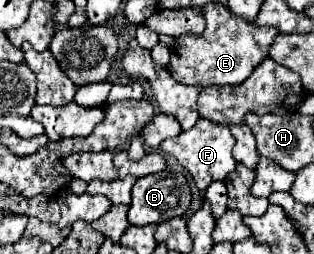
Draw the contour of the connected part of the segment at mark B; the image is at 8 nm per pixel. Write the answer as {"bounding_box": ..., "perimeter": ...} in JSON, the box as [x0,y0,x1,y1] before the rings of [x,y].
{"bounding_box":[129,171,191,225],"perimeter":[[[161,171],[155,175],[147,175],[137,179],[137,183],[133,185],[133,201],[129,205],[129,223],[131,225],[149,225],[149,223],[163,223],[169,221],[173,217],[179,217],[187,211],[191,203],[191,189],[189,183],[185,179],[185,175],[181,173],[173,173],[173,171]]]}

